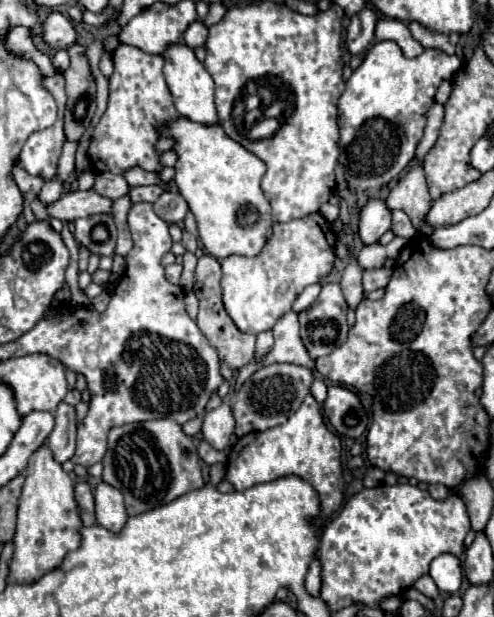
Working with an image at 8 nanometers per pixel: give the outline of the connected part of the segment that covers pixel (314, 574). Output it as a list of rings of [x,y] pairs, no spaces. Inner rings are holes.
[[[314,558],[314,562],[308,568],[308,574],[306,574],[306,590],[310,596],[318,596],[320,586],[322,586],[320,584],[320,562],[318,562],[318,558]]]

